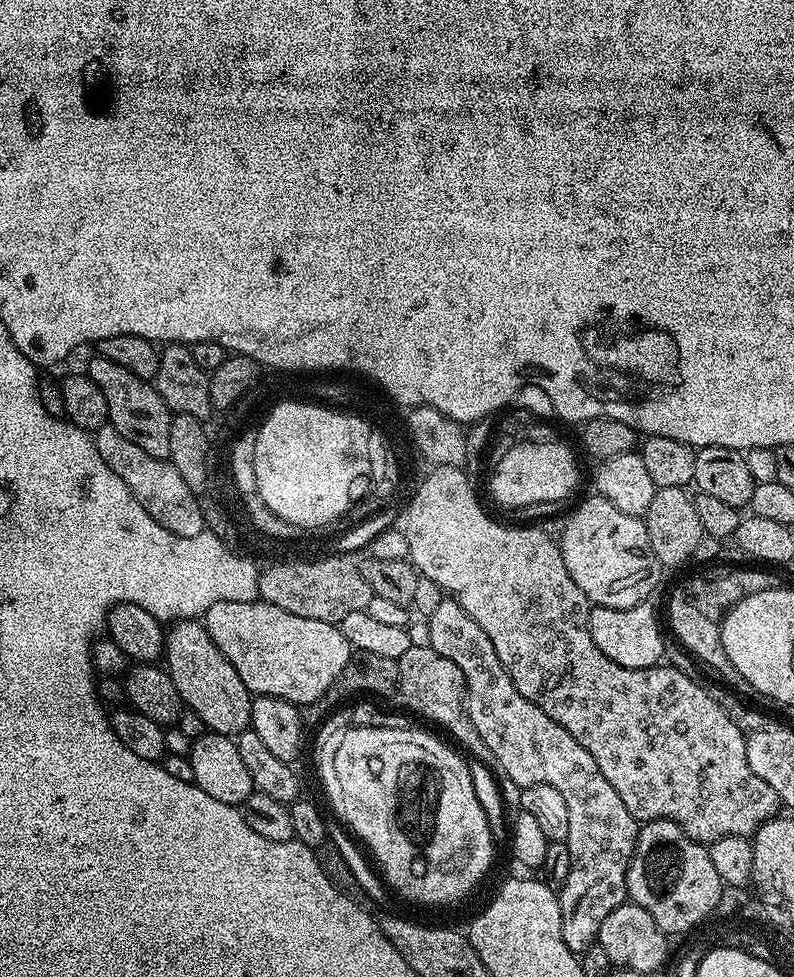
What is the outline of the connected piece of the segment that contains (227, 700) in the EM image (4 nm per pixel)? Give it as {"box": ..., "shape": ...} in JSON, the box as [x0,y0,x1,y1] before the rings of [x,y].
{"box":[164,619,252,737],"shape":[[[199,619],[177,620],[167,629],[164,656],[168,677],[178,686],[184,707],[199,714],[205,729],[223,736],[237,737],[249,731],[252,723],[252,698],[247,686],[238,678],[238,670],[218,650]]]}

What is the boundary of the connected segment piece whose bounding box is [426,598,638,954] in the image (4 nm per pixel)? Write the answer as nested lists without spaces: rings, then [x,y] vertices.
[[[446,598],[439,604],[438,610],[434,610],[432,616],[427,617],[428,638],[426,644],[448,658],[462,670],[465,676],[465,690],[467,692],[467,704],[471,722],[490,748],[491,753],[497,758],[498,768],[503,775],[510,777],[521,788],[529,788],[532,784],[549,784],[566,798],[566,810],[570,810],[570,830],[566,841],[570,850],[570,874],[566,874],[566,882],[559,889],[560,909],[562,910],[562,938],[566,946],[577,954],[582,954],[591,944],[600,939],[600,927],[602,921],[618,910],[629,899],[628,894],[628,867],[632,861],[632,851],[636,845],[636,833],[638,822],[626,810],[626,802],[618,798],[618,790],[606,782],[602,770],[598,770],[598,762],[590,758],[590,753],[582,750],[554,718],[550,718],[534,702],[522,698],[518,694],[518,686],[506,674],[502,662],[498,662],[498,654],[494,654],[494,645],[482,626],[462,610],[457,600]]]

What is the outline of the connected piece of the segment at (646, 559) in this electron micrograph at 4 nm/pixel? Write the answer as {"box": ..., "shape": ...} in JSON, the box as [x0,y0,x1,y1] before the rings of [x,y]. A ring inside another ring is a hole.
{"box":[558,494,662,608],"shape":[[[592,494],[577,506],[558,543],[570,578],[586,594],[589,605],[597,608],[629,608],[645,603],[660,580],[662,566],[650,546],[643,519],[622,514],[614,502],[606,502],[599,494]]]}

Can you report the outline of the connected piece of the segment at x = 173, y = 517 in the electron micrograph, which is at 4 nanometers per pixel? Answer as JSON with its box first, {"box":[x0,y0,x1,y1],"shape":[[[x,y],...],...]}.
{"box":[94,423,206,536],"shape":[[[109,423],[95,429],[94,439],[98,454],[102,454],[102,462],[106,462],[122,482],[126,482],[136,501],[144,507],[146,514],[150,514],[150,518],[154,518],[154,522],[179,536],[197,536],[206,530],[197,493],[186,486],[182,474],[178,474],[171,462],[146,454],[142,446],[134,446],[130,438],[122,438],[122,434],[118,434],[118,430]]]}

